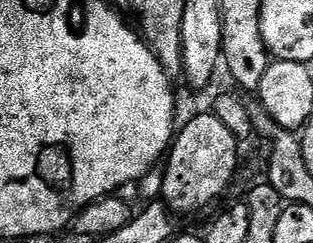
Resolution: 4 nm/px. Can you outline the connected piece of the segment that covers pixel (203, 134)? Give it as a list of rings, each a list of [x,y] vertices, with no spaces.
[[[211,111],[195,116],[178,130],[167,154],[161,193],[174,214],[193,213],[217,201],[229,189],[239,163],[239,140],[229,127]]]

